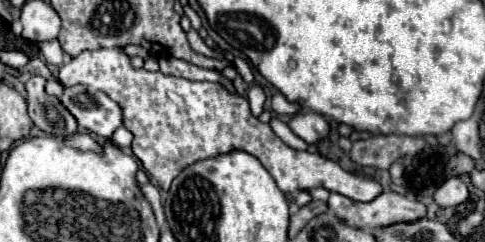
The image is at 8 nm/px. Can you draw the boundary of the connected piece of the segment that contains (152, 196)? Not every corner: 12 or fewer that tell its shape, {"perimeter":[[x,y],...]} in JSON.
{"perimeter":[[151,183],[141,185],[143,195],[151,203],[157,223],[165,223],[159,191]]}

